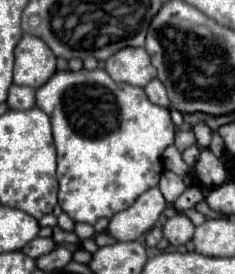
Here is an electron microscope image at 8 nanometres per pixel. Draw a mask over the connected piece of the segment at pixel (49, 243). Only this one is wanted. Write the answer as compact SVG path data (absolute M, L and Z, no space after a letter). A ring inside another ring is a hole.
M35 238L35 240L31 240L31 242L23 248L23 252L29 254L31 258L39 258L39 256L43 256L43 254L49 254L53 248L55 248L53 238Z

